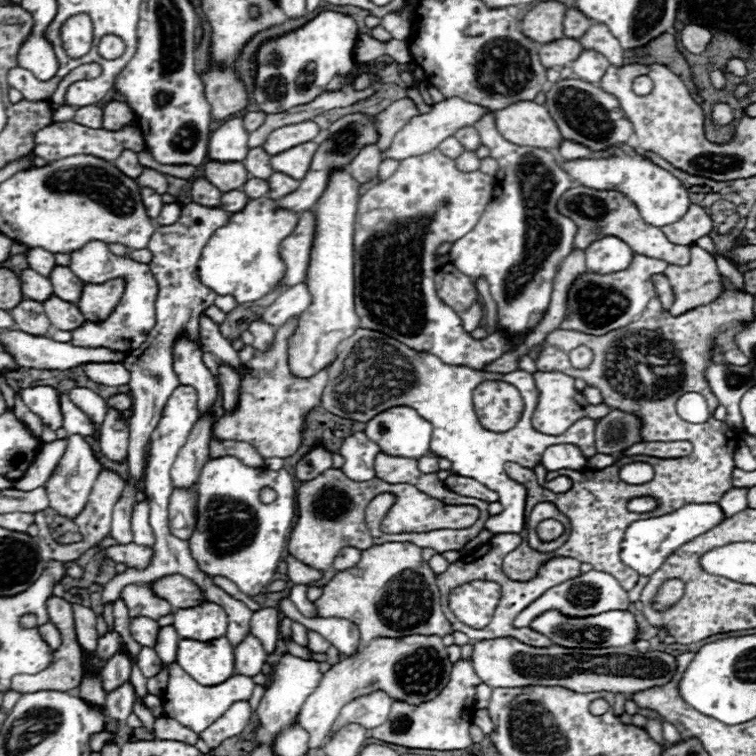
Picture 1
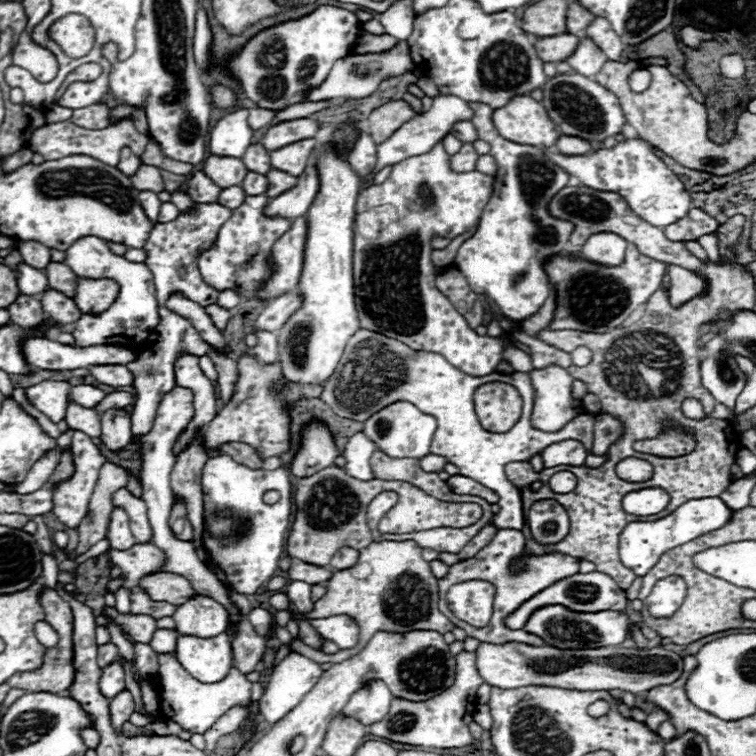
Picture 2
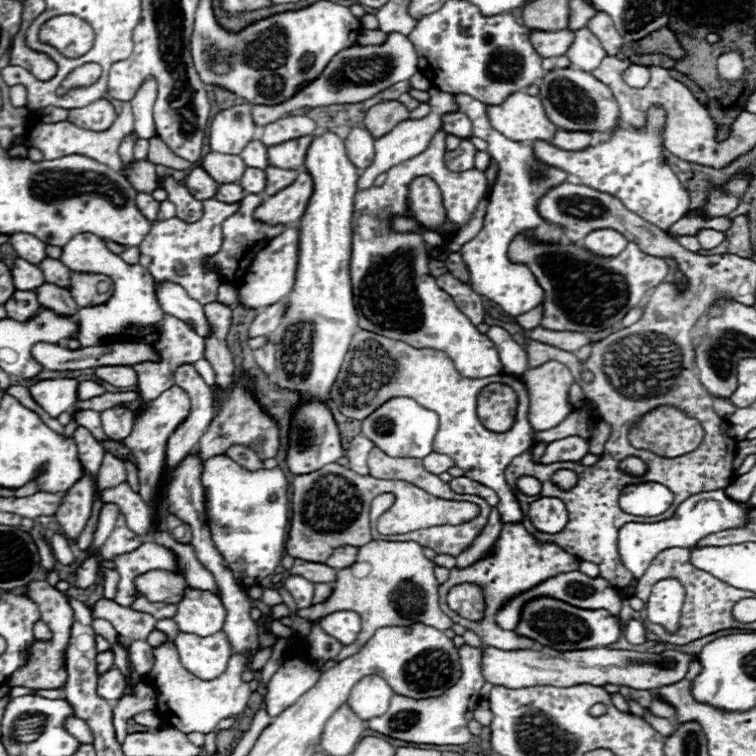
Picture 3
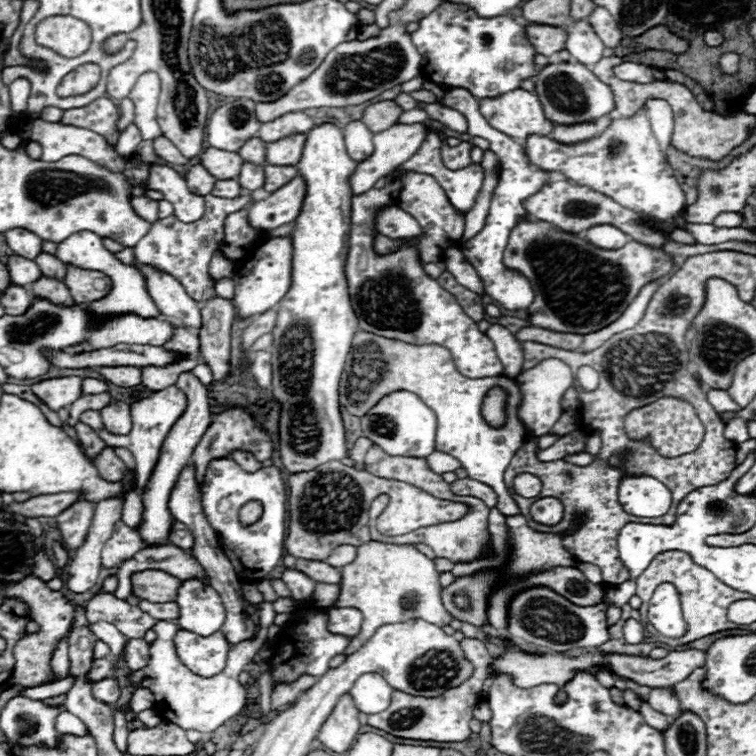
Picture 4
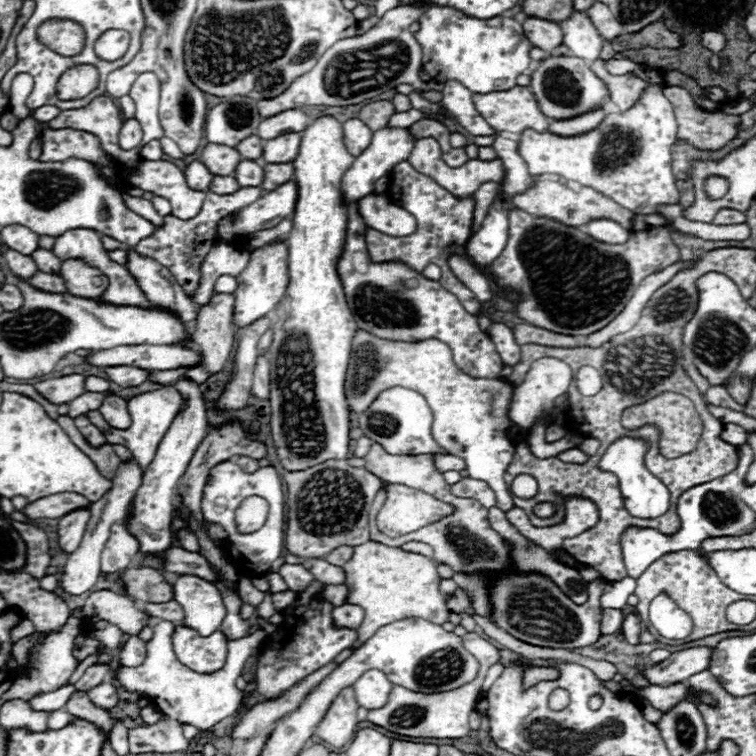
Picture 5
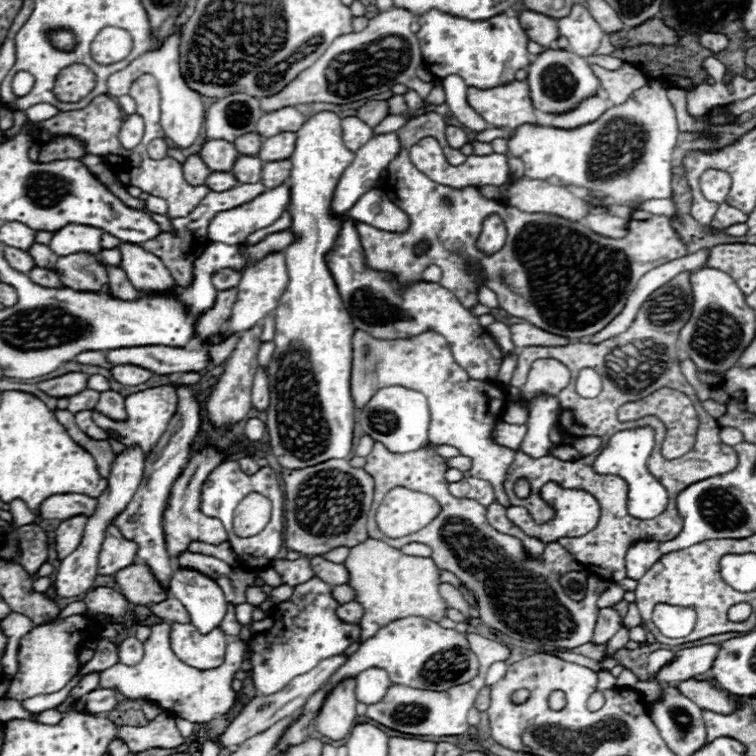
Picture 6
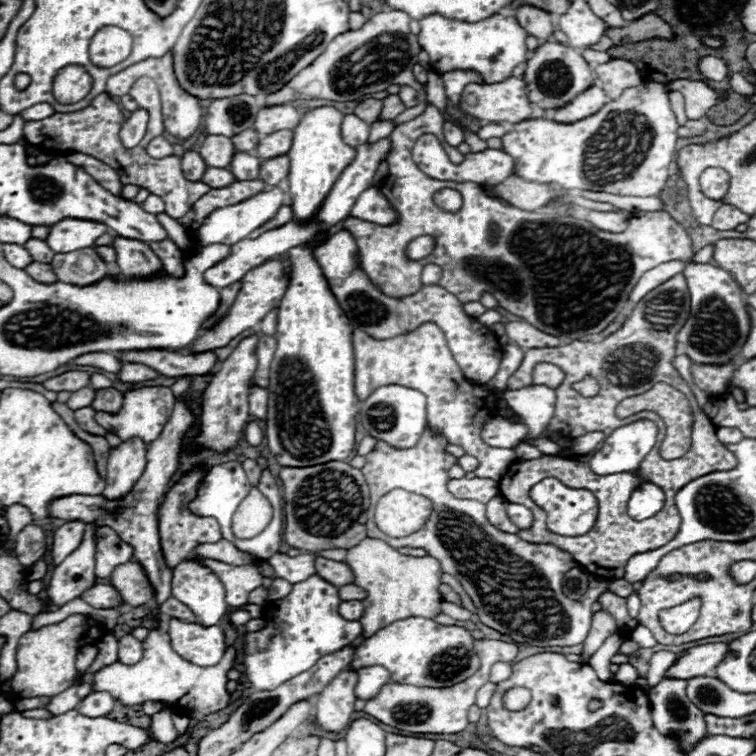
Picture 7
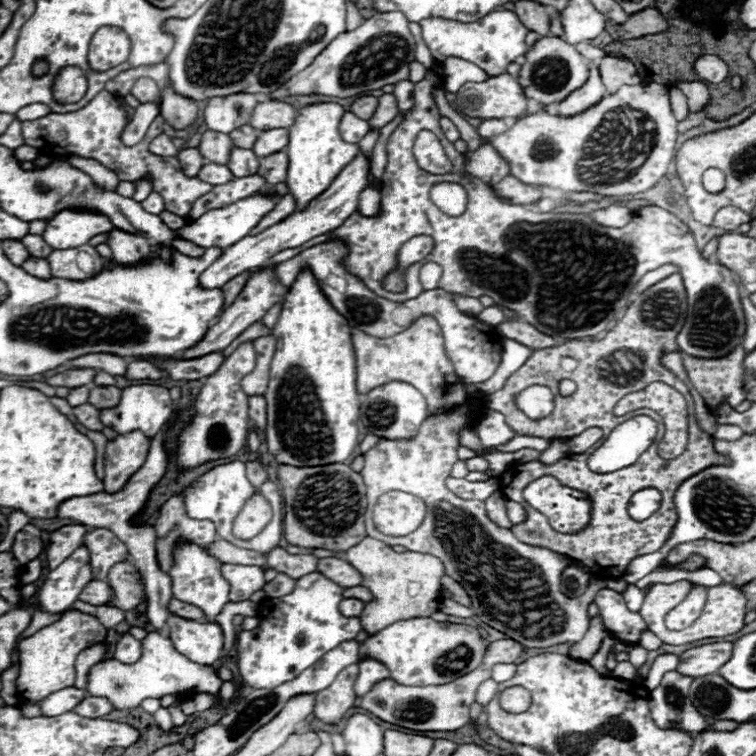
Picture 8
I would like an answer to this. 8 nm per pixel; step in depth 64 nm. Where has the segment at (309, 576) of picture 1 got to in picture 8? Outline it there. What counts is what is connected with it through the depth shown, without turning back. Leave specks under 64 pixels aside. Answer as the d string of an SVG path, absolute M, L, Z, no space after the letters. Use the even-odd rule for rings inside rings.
M318 558L318 572L340 584L342 588L362 584L362 576L346 560L340 558Z

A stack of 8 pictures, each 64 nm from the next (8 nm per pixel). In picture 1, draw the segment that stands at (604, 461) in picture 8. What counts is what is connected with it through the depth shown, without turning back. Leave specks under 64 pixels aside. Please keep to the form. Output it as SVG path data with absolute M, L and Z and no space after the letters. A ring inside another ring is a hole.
M634 498L634 500L628 504L628 508L630 508L632 512L646 512L646 510L650 510L650 508L656 508L656 502L654 502L652 498Z

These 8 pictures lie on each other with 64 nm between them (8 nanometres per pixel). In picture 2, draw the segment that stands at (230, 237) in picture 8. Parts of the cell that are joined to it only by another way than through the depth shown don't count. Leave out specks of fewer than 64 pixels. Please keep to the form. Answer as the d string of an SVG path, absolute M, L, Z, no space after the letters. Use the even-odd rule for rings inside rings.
M310 164L306 166L306 172L298 176L298 184L290 192L284 192L282 196L278 196L278 200L270 200L270 204L266 206L266 214L286 218L304 216L312 206L318 190L320 190L320 176L316 164Z

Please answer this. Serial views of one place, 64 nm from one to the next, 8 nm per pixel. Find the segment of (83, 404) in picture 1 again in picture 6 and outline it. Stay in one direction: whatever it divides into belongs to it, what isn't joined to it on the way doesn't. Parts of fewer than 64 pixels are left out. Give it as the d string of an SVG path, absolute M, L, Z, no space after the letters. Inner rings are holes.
M94 374L94 376L90 376L90 378L88 378L88 384L86 384L86 388L90 388L90 390L96 390L96 392L104 392L104 390L110 390L110 382L108 382L104 376L100 376L100 374Z

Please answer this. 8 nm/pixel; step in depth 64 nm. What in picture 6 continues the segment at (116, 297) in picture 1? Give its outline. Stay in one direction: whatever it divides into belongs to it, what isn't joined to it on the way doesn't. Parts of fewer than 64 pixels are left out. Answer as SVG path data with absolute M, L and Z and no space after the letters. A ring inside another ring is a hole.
M70 254L58 260L54 268L64 286L78 292L98 292L108 286L108 274L104 266L90 254Z

